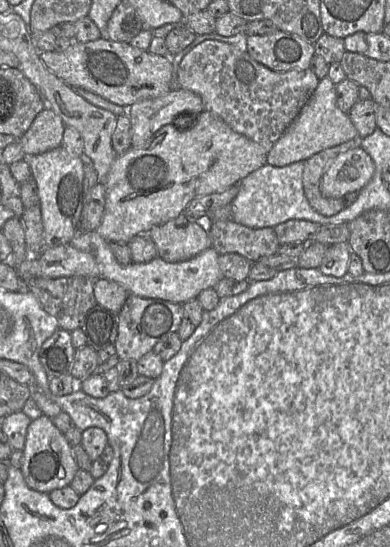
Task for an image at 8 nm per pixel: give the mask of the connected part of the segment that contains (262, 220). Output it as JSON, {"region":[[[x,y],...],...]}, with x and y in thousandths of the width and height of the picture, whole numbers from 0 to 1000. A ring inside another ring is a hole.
{"region":[[[762,294],[726,305],[685,298],[644,314],[610,336],[610,353],[592,369],[595,402],[641,417],[703,417],[746,400],[841,411],[838,395],[808,386],[779,355],[777,311],[779,294]]]}

